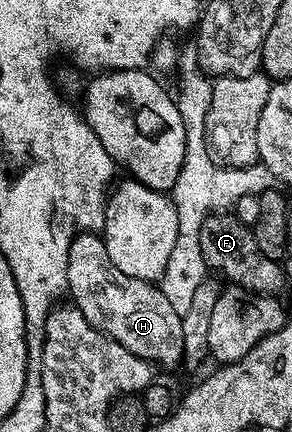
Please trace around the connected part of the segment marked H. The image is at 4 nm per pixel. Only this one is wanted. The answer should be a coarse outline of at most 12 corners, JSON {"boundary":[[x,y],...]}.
{"boundary":[[98,233],[69,248],[70,301],[156,367],[182,363],[181,315],[117,272]]}

